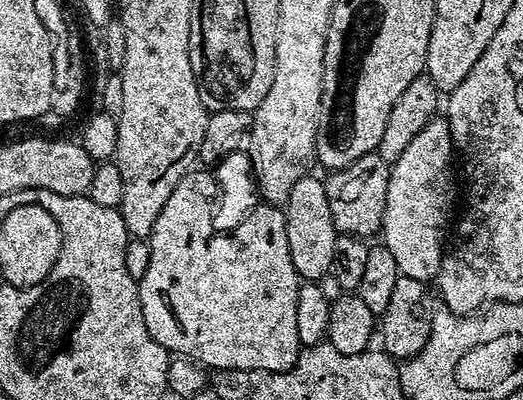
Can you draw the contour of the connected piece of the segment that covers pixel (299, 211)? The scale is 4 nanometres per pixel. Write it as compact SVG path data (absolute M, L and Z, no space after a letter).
M308 173L293 185L287 202L282 208L285 217L285 237L289 237L289 257L293 257L293 269L300 280L318 281L330 272L333 265L333 245L337 234L333 225L333 213L329 213L329 197L325 197L325 182L315 173Z

